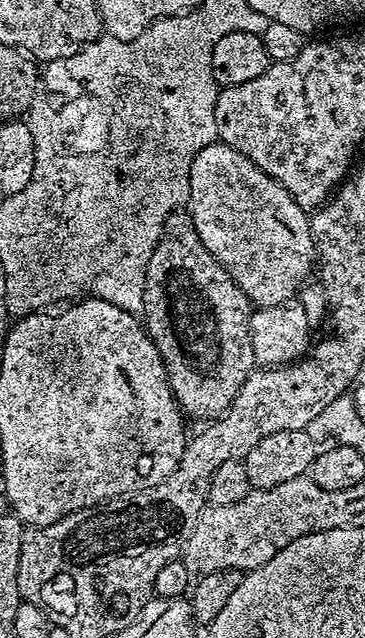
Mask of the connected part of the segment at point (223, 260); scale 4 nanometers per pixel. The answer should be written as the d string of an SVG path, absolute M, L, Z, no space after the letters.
M215 142L196 154L190 175L188 215L208 254L224 266L251 305L289 305L315 271L310 216L280 182L264 174L260 166L244 158L240 150L232 150L232 146Z

